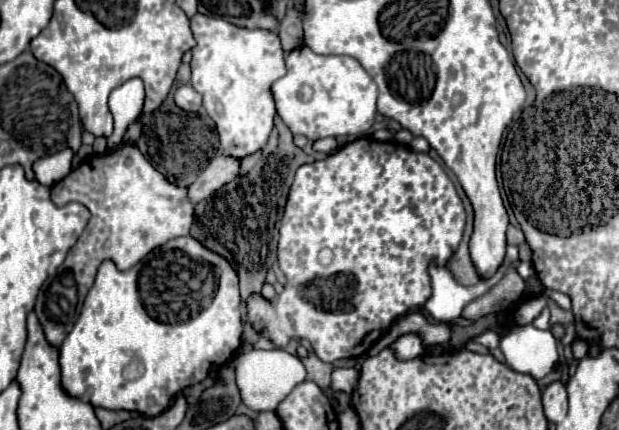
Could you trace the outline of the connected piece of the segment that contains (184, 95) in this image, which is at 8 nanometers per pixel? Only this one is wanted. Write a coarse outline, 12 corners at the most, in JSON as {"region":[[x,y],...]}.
{"region":[[190,84],[176,88],[174,102],[186,112],[198,112],[202,96]]}

